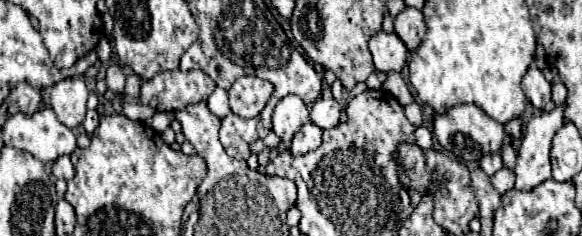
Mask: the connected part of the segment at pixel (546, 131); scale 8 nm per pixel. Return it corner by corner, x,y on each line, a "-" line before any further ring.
558,104
554,110
542,112
526,124
514,168
516,190
532,190
540,182
552,178
550,148
556,130
560,130
560,126
566,122
564,106
566,104

